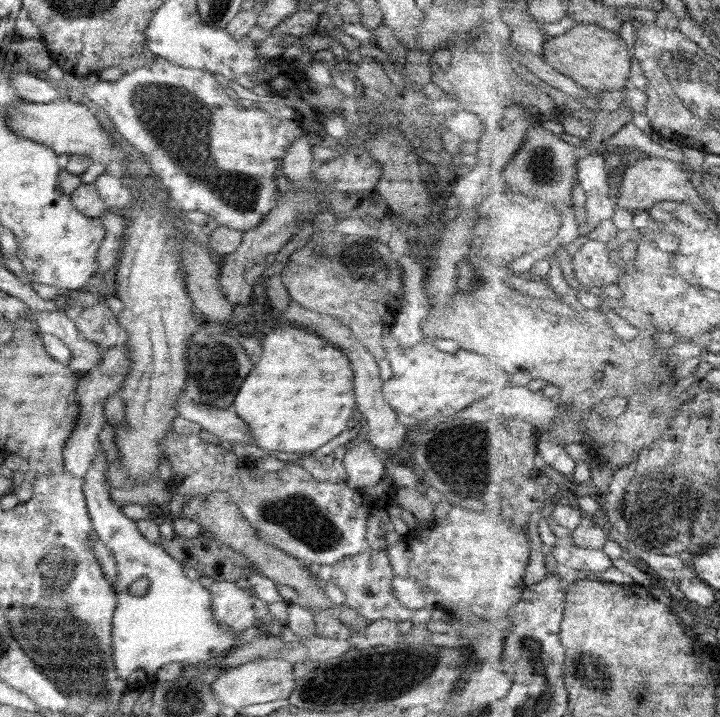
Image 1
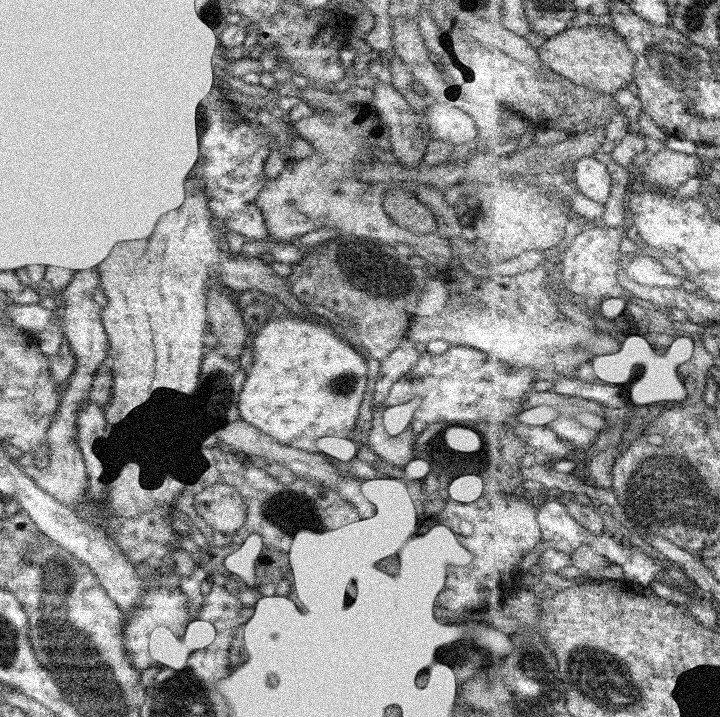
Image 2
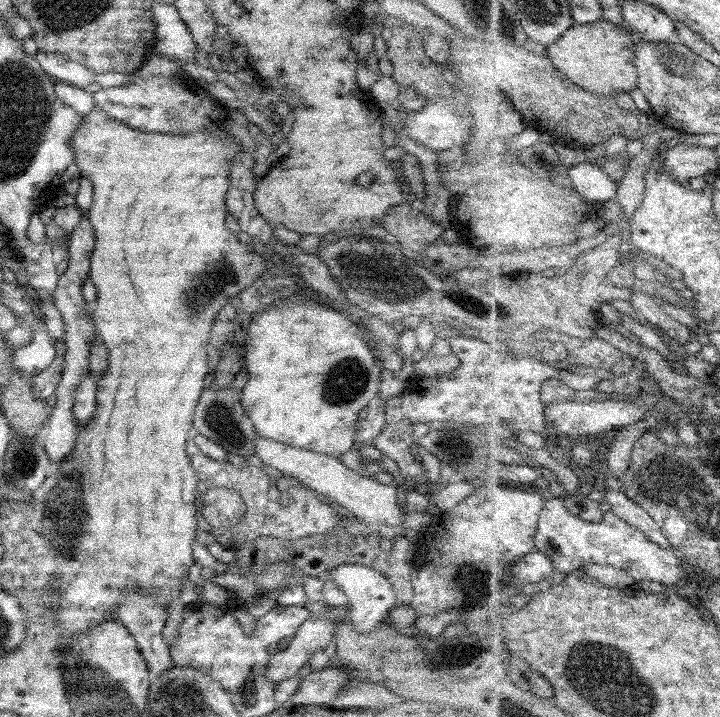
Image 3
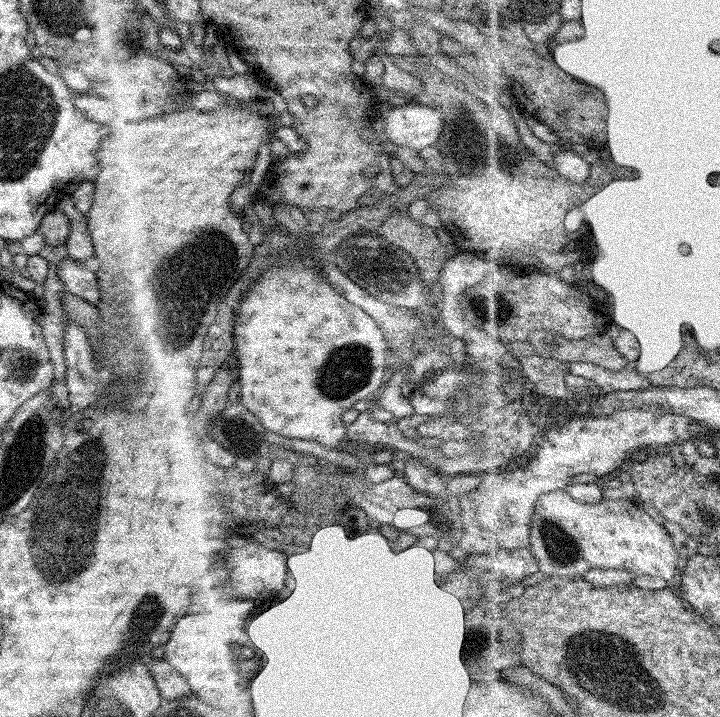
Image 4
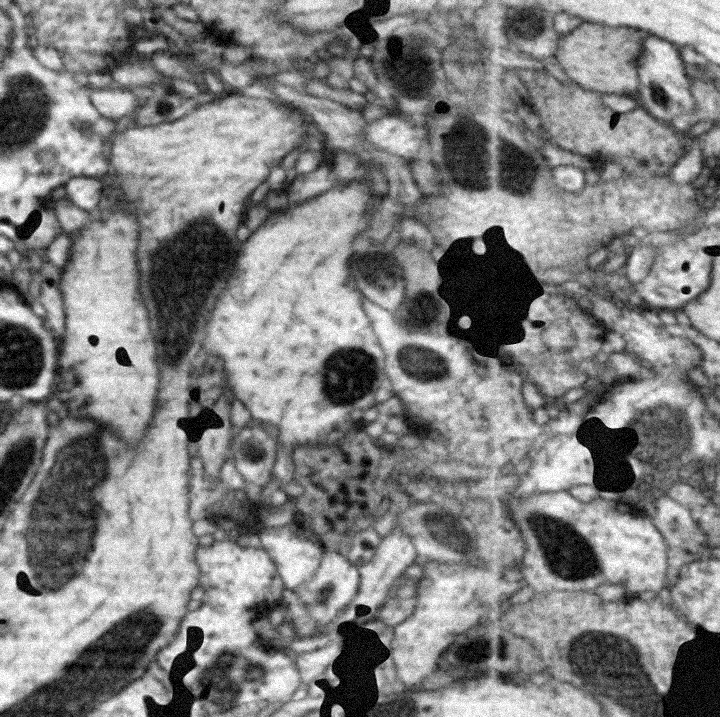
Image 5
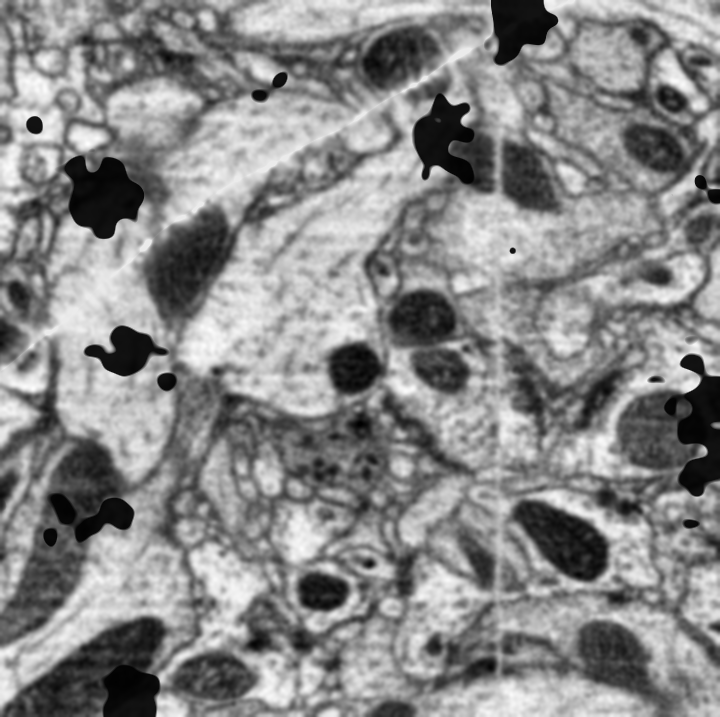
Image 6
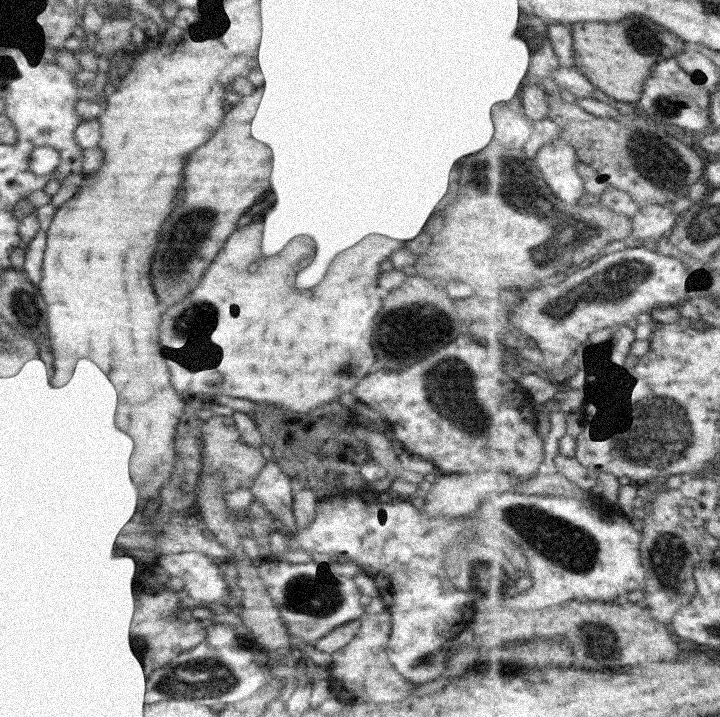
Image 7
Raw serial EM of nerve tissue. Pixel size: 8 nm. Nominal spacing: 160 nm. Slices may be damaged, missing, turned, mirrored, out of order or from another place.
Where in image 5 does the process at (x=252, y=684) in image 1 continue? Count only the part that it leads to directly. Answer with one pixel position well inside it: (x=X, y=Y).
(x=394, y=553)

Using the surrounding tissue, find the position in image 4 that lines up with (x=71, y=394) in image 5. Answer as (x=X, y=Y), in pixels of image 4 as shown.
(x=72, y=402)

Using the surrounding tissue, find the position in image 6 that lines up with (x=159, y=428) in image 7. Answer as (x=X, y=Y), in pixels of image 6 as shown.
(x=163, y=425)

